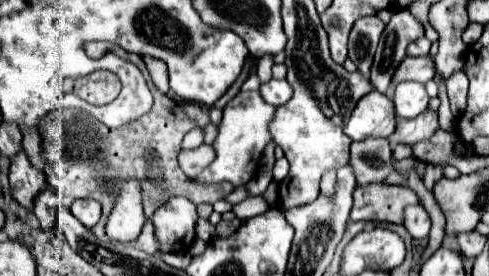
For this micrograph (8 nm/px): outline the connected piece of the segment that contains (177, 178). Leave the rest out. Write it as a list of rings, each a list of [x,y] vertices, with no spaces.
[[[90,42],[86,44],[86,54],[90,58],[102,58],[106,52],[114,52],[126,60],[130,60],[132,64],[136,64],[148,86],[150,92],[154,94],[154,106],[150,108],[150,112],[146,112],[142,118],[138,118],[136,122],[132,122],[130,126],[118,128],[118,130],[110,130],[104,124],[94,124],[94,126],[80,126],[74,128],[74,120],[76,112],[74,110],[60,110],[62,116],[66,116],[64,122],[58,122],[56,128],[52,128],[52,134],[48,130],[42,130],[42,158],[44,158],[44,174],[48,178],[48,184],[54,188],[56,194],[68,196],[68,198],[94,198],[102,204],[102,218],[100,222],[92,228],[92,232],[106,240],[106,222],[116,198],[116,190],[122,186],[124,180],[128,178],[138,178],[142,184],[142,204],[144,204],[144,214],[146,214],[146,222],[142,226],[140,236],[132,242],[134,248],[144,250],[148,254],[156,254],[158,252],[158,238],[154,236],[154,226],[150,216],[162,206],[166,204],[166,200],[170,196],[186,196],[190,200],[194,200],[194,204],[200,202],[210,202],[214,204],[216,200],[222,200],[226,194],[232,192],[232,184],[230,182],[220,182],[220,184],[198,184],[194,180],[190,180],[178,166],[178,152],[180,152],[180,142],[184,138],[186,132],[190,132],[196,124],[186,116],[186,112],[182,110],[180,104],[176,104],[172,98],[168,98],[166,94],[162,94],[150,80],[150,74],[142,62],[142,58],[138,54],[126,52],[116,44],[110,42]]]

